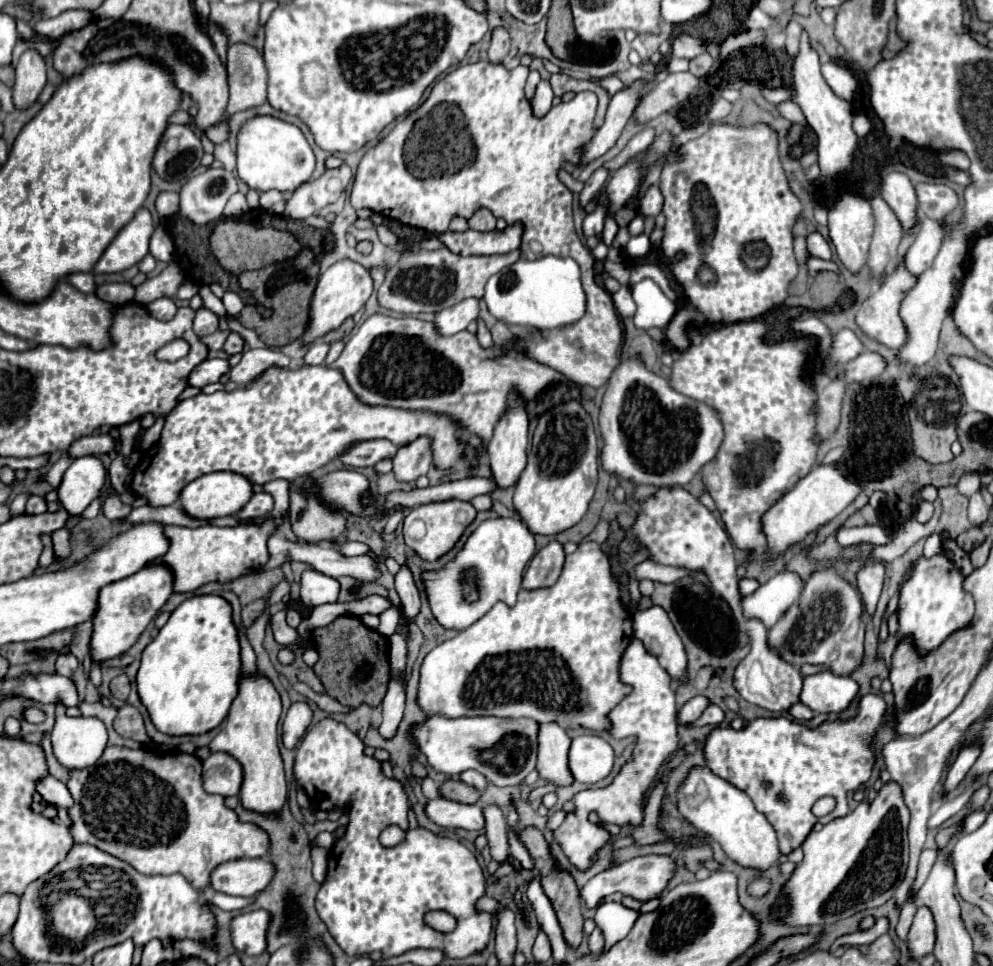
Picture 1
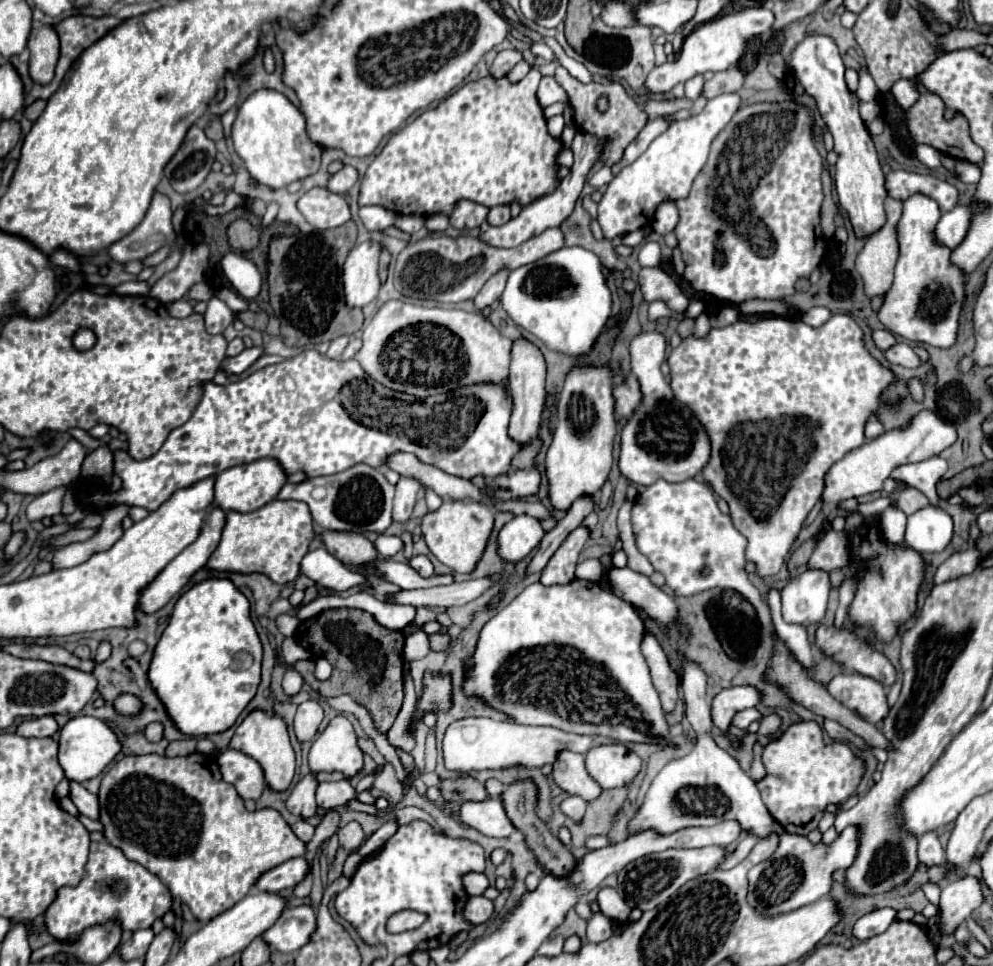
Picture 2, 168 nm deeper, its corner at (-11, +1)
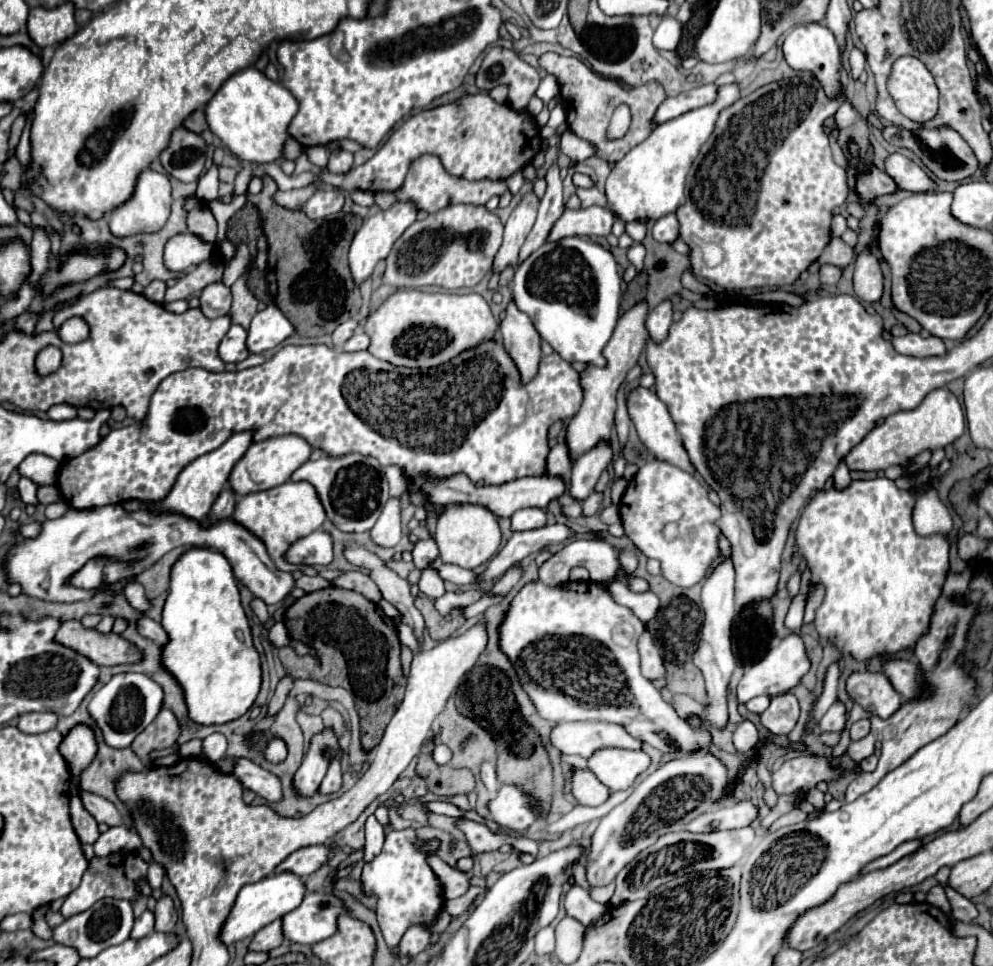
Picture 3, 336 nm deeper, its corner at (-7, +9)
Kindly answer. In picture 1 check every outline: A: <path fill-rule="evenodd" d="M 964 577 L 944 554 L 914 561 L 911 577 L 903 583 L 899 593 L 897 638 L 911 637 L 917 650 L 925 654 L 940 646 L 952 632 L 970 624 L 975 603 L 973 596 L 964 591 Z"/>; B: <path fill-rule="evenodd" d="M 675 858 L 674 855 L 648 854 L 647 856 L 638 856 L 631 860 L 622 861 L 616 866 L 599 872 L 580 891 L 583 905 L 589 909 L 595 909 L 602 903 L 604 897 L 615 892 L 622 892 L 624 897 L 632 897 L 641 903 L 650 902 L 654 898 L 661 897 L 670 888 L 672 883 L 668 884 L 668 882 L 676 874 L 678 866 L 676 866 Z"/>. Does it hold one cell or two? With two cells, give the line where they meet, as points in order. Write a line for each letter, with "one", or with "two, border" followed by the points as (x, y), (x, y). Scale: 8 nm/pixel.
A: one
B: one

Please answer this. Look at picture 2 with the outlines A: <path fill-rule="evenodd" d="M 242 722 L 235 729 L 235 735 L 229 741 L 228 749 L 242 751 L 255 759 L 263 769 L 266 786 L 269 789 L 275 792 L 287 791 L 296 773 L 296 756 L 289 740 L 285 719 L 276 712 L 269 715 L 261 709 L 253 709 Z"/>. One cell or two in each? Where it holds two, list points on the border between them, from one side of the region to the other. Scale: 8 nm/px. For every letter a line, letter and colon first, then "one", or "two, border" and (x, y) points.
A: one

